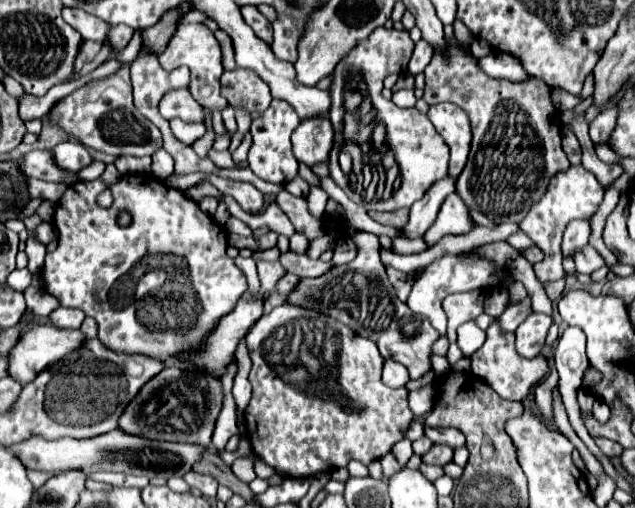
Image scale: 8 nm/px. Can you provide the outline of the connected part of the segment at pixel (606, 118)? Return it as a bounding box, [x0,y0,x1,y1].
[589,106,617,142]

